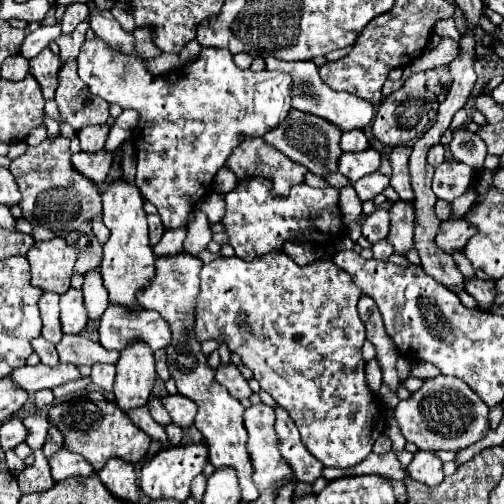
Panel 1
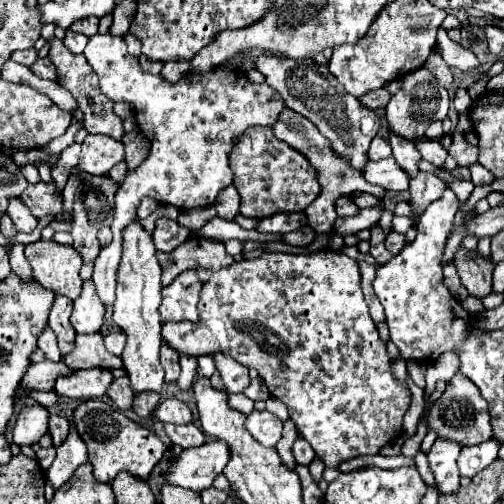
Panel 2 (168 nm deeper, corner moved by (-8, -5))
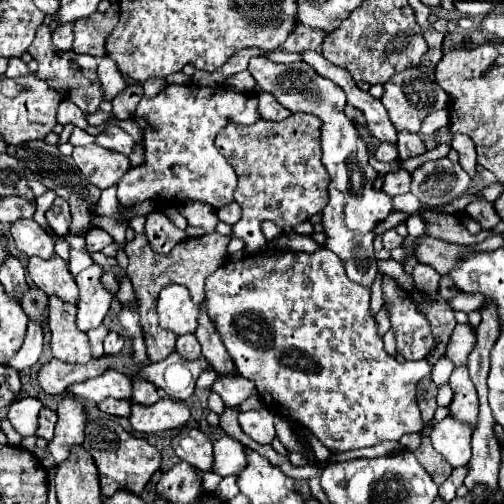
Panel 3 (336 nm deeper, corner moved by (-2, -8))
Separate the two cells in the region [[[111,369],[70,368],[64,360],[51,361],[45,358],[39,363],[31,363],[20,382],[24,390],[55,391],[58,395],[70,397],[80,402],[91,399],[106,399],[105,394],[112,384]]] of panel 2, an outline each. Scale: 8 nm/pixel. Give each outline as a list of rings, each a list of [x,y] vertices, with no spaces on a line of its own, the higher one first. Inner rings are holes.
[[[45,358],[39,363],[31,363],[20,382],[24,390],[55,391],[56,379],[74,373],[64,360],[51,361]]]
[[[80,369],[65,377],[58,377],[55,392],[80,402],[91,399],[106,399],[105,394],[112,384],[111,369]]]

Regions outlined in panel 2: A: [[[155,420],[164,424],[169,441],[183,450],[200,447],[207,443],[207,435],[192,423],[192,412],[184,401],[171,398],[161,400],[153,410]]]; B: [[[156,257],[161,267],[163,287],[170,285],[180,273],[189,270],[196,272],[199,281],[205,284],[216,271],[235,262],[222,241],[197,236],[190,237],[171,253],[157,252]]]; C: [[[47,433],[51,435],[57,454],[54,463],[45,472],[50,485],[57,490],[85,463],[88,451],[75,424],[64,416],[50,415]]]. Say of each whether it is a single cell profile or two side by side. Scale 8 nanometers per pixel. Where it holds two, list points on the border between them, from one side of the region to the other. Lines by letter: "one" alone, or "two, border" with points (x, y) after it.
A: two, border (191, 422), (177, 423), (164, 424)
B: one
C: two, border (72, 423), (64, 439), (57, 447)

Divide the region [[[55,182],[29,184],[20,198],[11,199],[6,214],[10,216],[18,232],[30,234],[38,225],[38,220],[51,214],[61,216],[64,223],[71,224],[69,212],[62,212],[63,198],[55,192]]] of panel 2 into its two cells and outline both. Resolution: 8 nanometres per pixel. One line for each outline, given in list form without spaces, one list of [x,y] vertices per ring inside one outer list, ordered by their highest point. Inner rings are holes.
[[[55,182],[29,184],[20,194],[20,202],[26,205],[30,214],[36,219],[51,214],[54,218],[61,216],[64,223],[71,224],[71,214],[62,212],[63,198],[60,193],[55,192],[55,189]]]
[[[20,198],[11,199],[6,214],[10,216],[18,232],[30,234],[38,225],[39,219],[30,214],[26,205],[21,204]]]

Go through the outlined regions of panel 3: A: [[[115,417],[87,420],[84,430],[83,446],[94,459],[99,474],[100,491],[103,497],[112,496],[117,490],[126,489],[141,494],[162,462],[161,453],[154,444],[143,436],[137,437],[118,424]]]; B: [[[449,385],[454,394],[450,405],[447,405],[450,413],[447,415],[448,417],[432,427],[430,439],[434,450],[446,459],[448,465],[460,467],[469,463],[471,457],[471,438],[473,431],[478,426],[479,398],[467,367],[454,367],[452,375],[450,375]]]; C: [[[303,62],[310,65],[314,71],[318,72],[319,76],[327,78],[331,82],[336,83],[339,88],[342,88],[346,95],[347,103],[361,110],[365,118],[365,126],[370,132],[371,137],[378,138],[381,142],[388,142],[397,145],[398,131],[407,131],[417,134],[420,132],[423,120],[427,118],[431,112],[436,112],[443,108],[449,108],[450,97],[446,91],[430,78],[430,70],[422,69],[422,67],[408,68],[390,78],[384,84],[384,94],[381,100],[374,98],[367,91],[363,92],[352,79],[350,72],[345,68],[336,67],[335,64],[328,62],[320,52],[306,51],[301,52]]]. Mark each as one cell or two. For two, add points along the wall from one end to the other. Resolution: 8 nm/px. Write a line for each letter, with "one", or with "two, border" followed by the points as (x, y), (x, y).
A: one
B: two, border (448, 417), (451, 416), (454, 419), (465, 422), (473, 430)
C: two, border (381, 100), (391, 123), (397, 131)

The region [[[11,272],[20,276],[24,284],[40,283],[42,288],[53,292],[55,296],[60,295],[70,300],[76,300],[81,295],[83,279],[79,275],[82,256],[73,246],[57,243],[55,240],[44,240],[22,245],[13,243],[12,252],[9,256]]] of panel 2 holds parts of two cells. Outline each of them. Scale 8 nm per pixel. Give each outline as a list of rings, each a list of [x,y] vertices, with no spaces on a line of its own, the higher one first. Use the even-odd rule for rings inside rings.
[[[40,239],[25,245],[25,256],[32,266],[35,282],[42,288],[70,300],[81,295],[83,279],[79,271],[83,260],[73,246]]]
[[[13,243],[12,252],[9,256],[9,262],[11,272],[20,276],[20,280],[24,281],[24,284],[34,284],[35,278],[32,266],[30,266],[30,263],[28,263],[25,256],[25,245],[22,245],[21,243]]]

